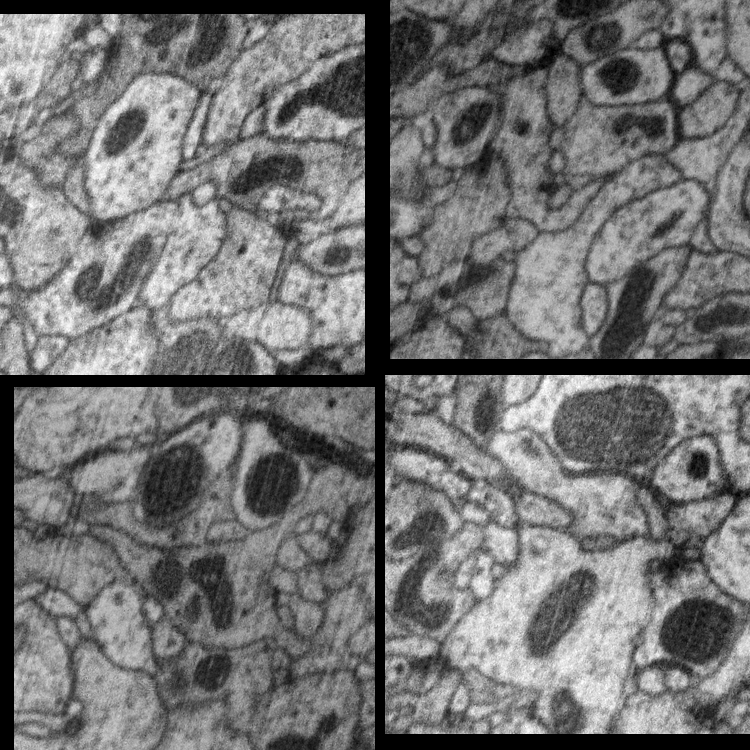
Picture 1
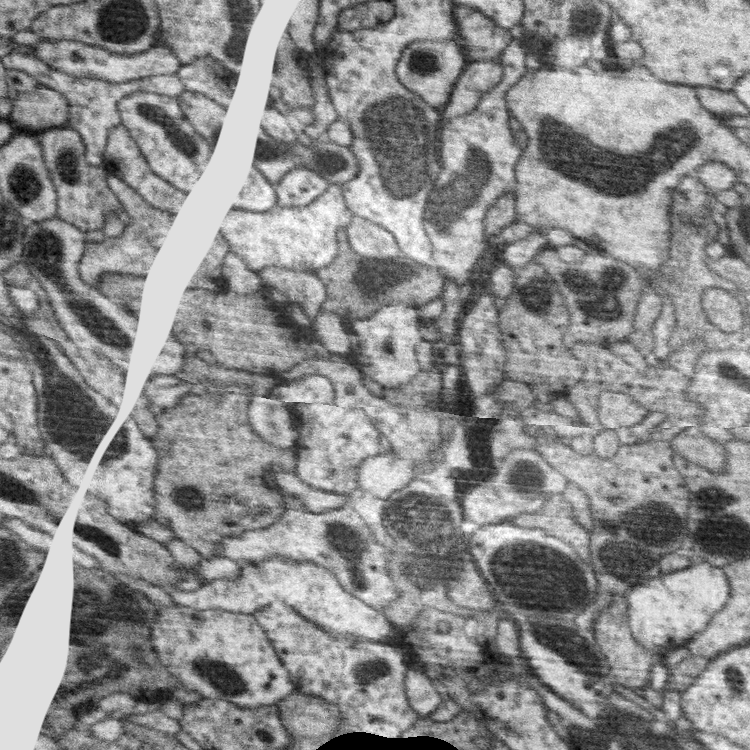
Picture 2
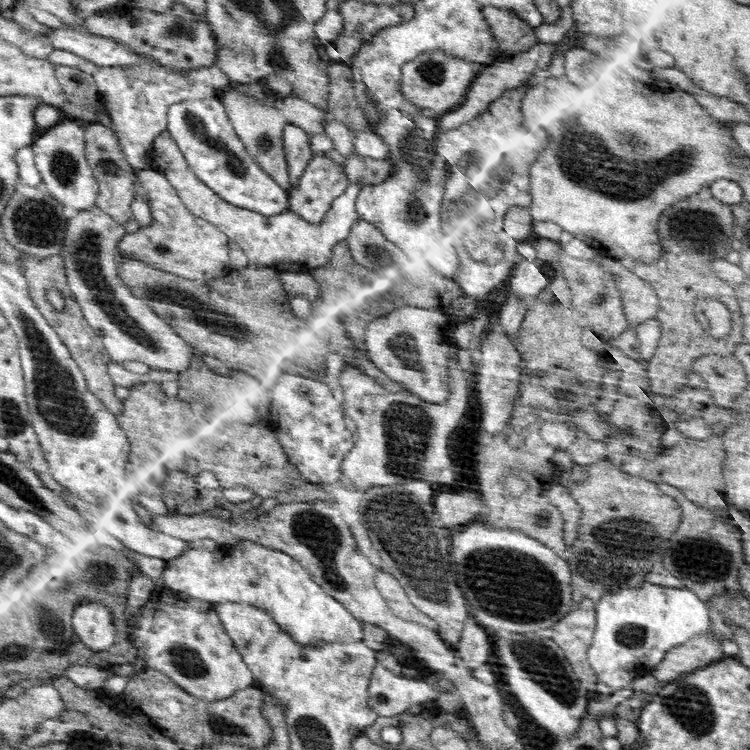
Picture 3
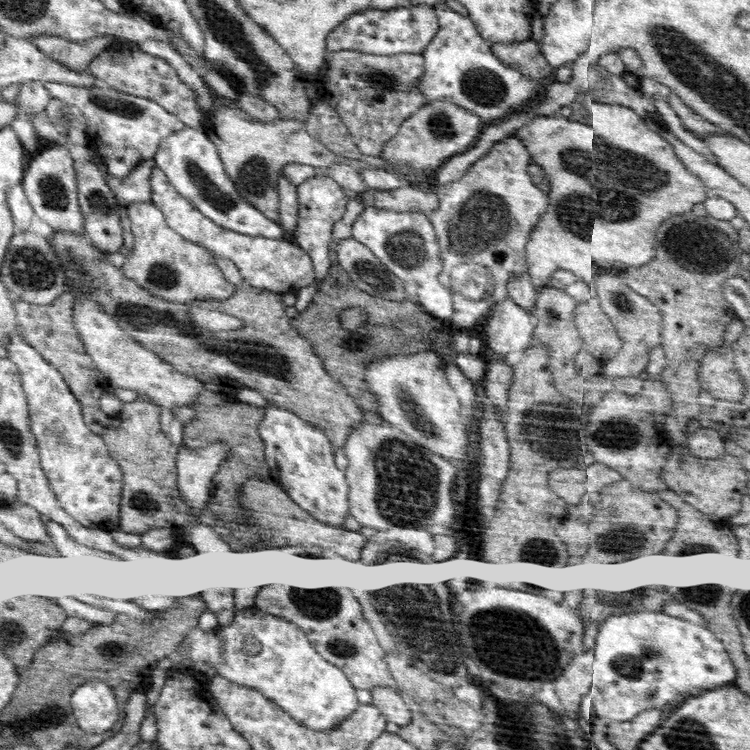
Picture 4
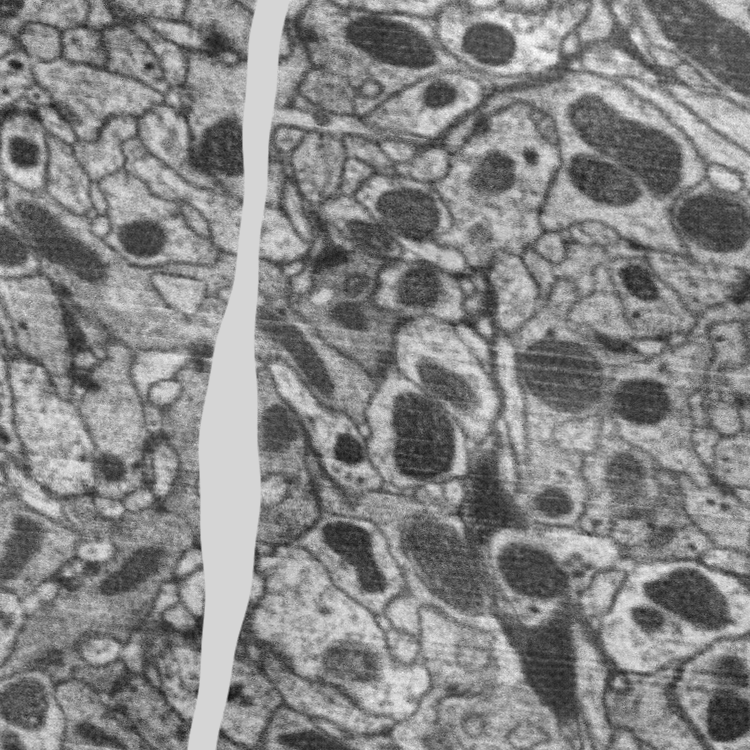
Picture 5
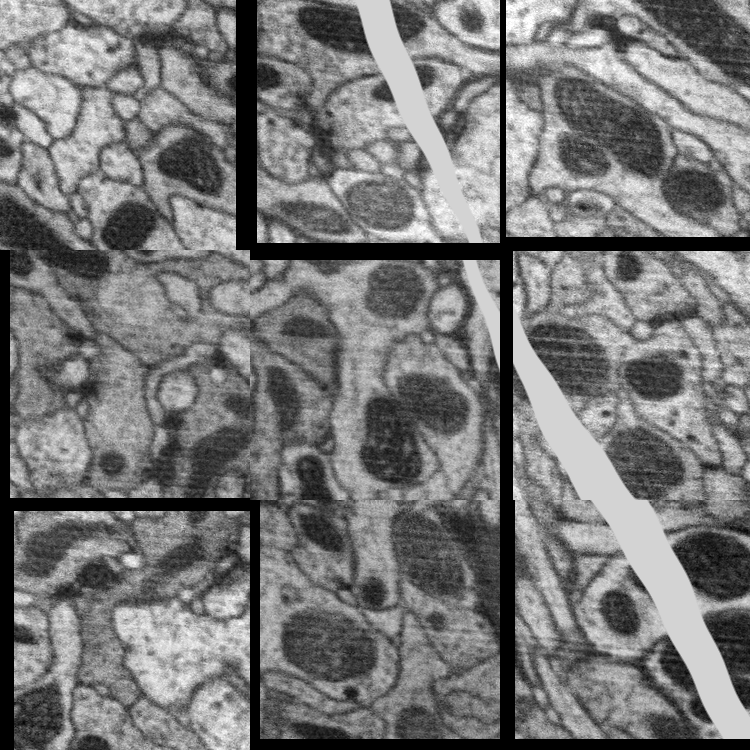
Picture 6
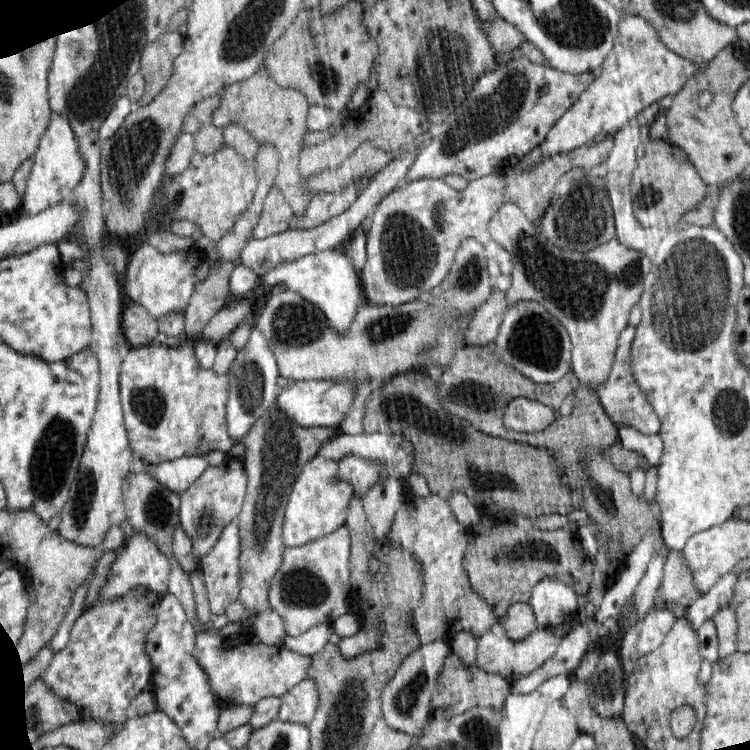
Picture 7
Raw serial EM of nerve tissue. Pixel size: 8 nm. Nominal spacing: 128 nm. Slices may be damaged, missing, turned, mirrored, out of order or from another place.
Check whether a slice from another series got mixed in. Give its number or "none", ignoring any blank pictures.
none

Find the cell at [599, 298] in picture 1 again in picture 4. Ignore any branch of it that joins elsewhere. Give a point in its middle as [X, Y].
[322, 203]

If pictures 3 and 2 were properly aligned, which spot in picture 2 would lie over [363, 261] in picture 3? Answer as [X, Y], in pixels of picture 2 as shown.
[358, 253]

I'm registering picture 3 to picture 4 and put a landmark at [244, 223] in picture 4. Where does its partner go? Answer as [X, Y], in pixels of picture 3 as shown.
[249, 196]

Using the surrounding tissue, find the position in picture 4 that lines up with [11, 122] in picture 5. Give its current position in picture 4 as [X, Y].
[36, 144]

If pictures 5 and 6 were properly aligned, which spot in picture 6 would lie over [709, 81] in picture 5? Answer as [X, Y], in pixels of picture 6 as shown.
[682, 53]

